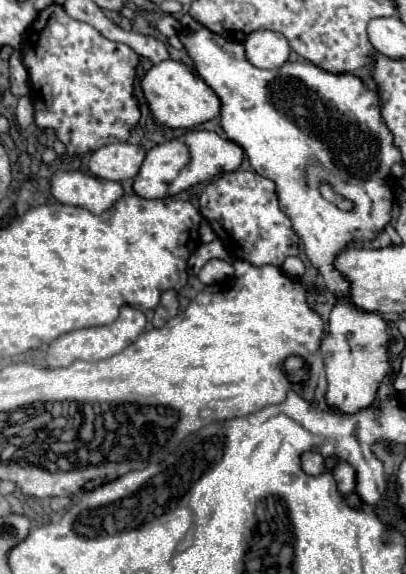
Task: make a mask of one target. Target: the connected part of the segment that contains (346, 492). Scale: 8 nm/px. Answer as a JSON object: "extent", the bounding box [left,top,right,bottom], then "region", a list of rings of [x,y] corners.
{"extent":[332,463,362,507],"region":[[[338,463],[332,473],[334,473],[334,479],[336,479],[336,483],[338,483],[338,489],[340,489],[340,493],[346,497],[346,501],[348,501],[352,507],[362,507],[358,495],[354,493],[354,483],[356,483],[356,479],[354,479],[354,469],[352,469],[348,463]]]}

